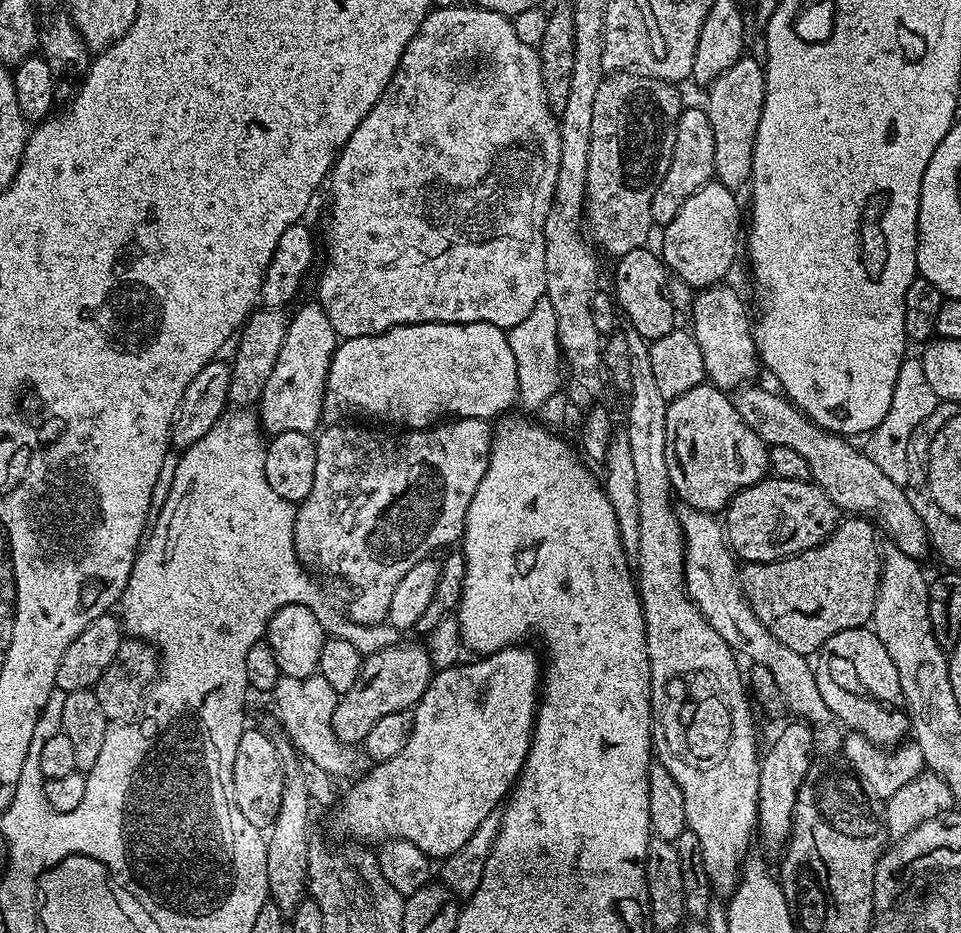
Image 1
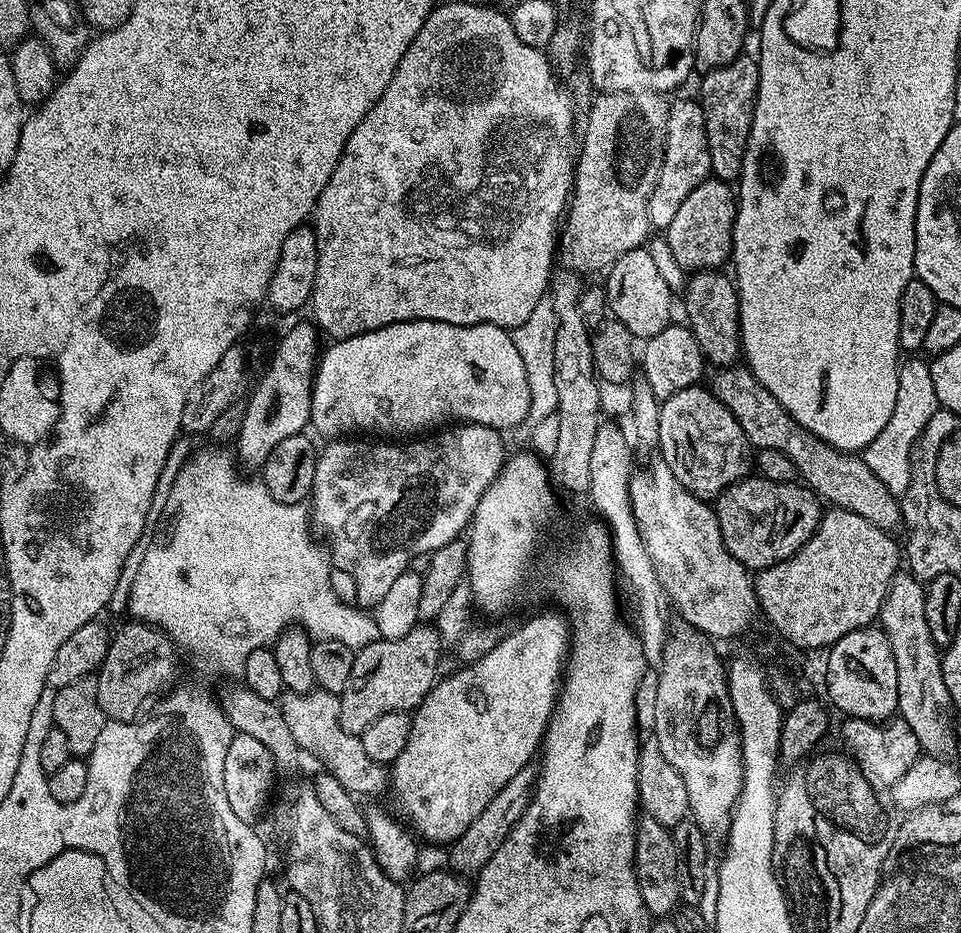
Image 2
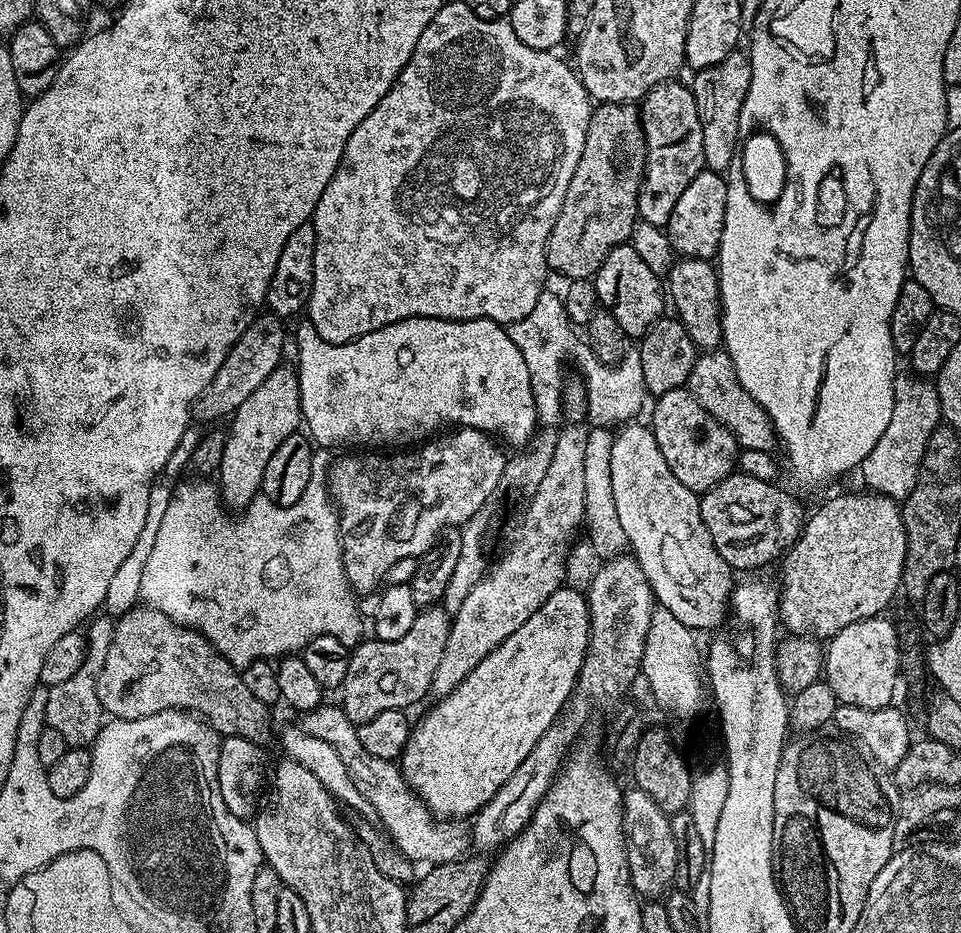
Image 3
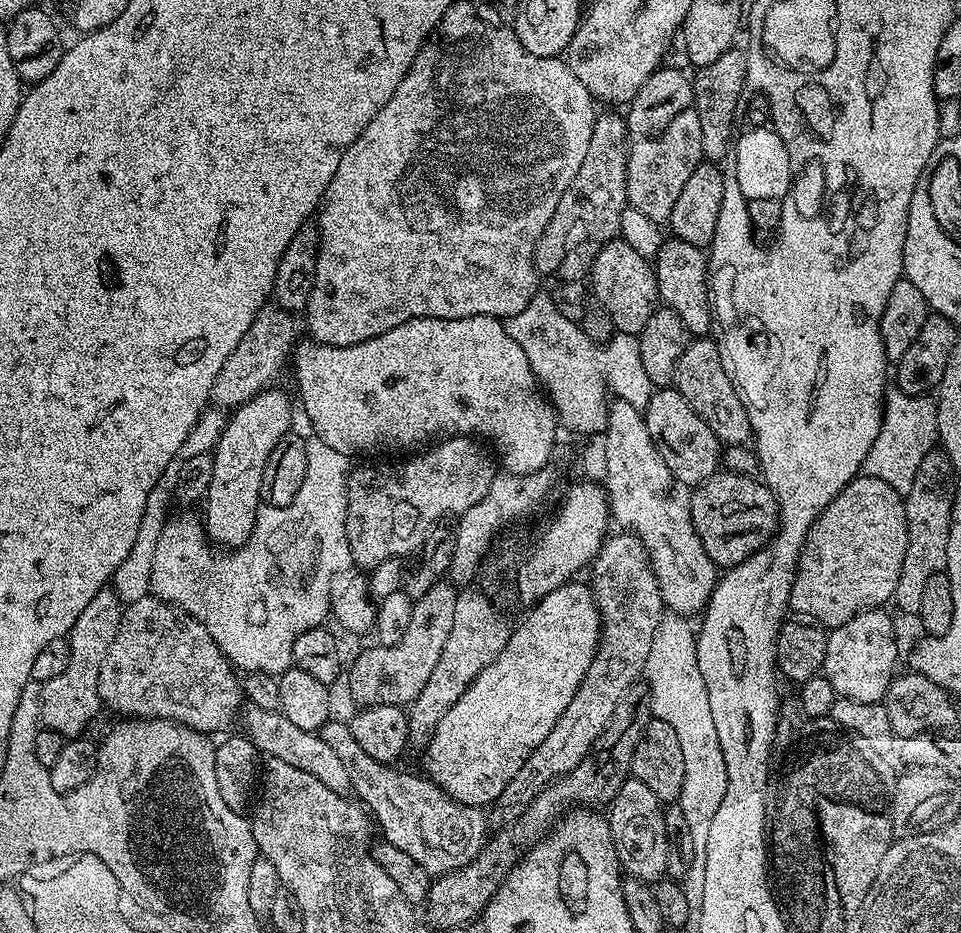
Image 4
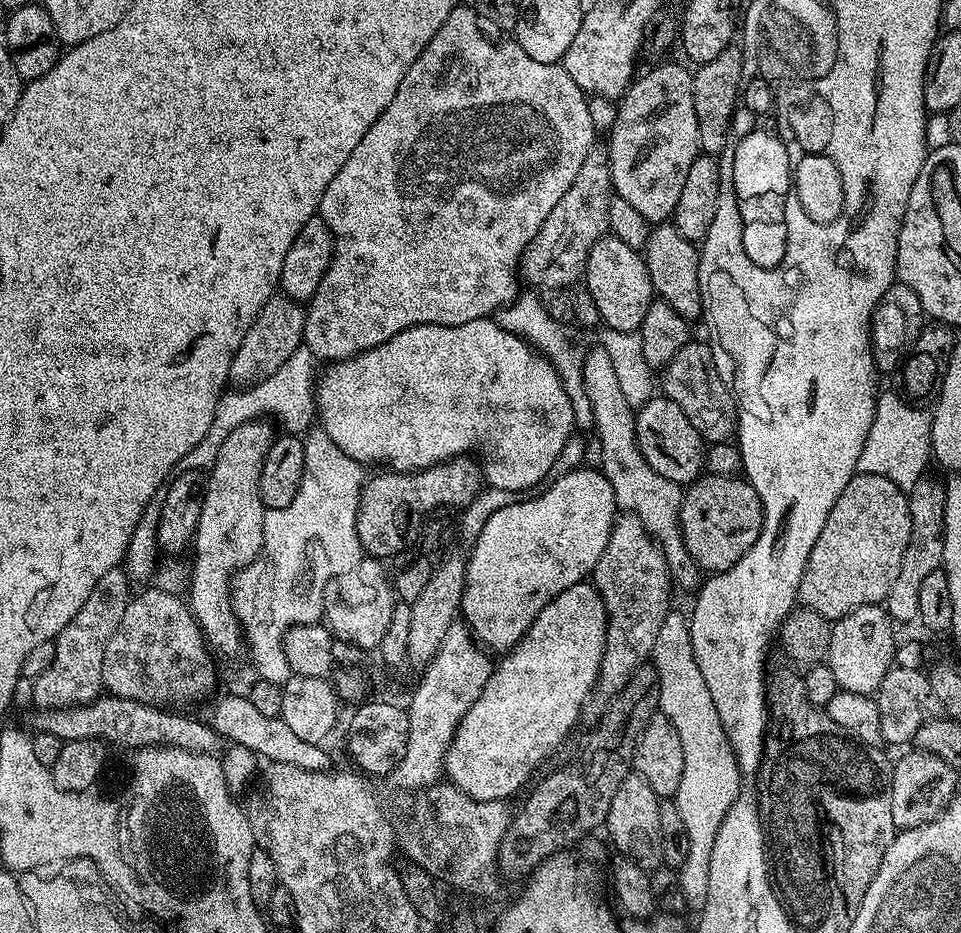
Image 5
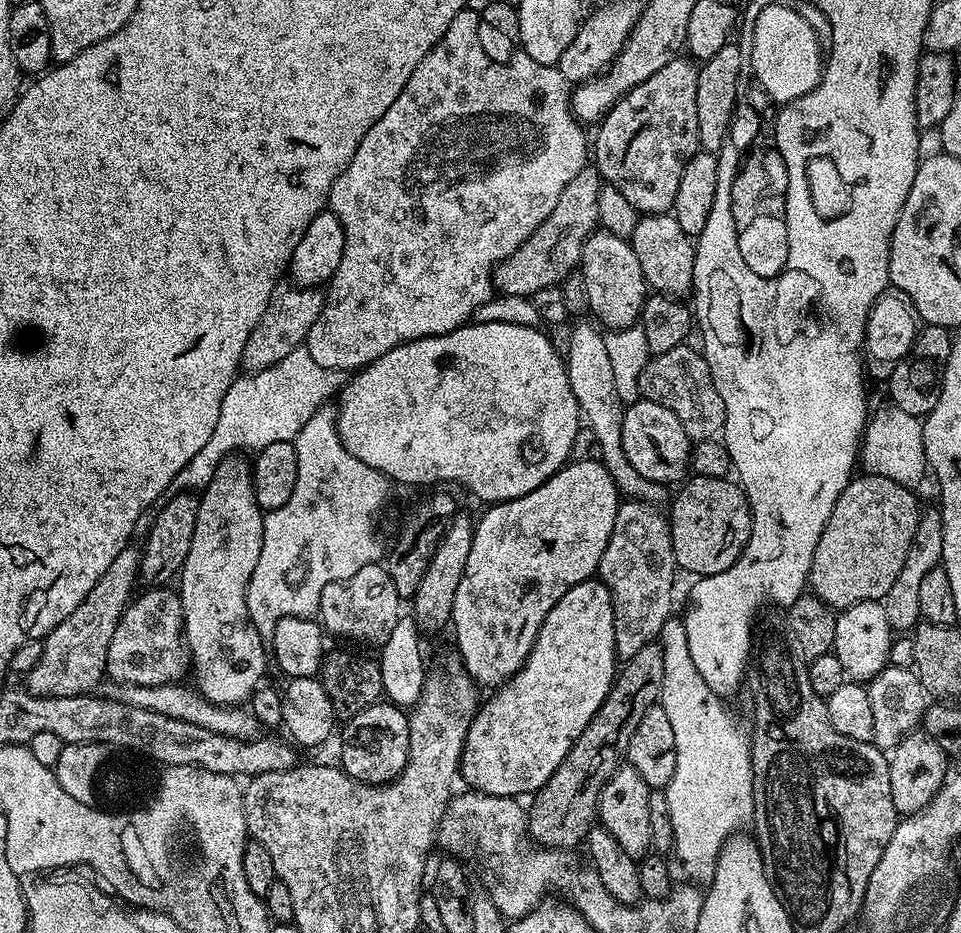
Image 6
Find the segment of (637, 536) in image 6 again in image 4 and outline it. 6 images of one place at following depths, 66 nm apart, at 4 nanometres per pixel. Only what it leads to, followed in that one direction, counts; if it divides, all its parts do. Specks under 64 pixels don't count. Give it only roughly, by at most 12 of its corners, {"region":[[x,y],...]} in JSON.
{"region":[[631,532],[590,565],[600,642],[570,706],[494,808],[521,816],[589,759],[644,676],[666,609]]}

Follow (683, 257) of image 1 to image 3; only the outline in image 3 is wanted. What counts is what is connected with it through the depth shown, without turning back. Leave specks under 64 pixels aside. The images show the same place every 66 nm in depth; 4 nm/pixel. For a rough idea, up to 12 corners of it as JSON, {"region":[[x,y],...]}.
{"region":[[699,172],[666,225],[672,251],[712,260],[727,179]]}

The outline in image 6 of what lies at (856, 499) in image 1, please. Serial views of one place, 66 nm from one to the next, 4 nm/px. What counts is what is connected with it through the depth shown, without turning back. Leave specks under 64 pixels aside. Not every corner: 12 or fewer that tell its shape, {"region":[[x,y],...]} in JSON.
{"region":[[703,351],[652,356],[647,399],[695,442],[723,433],[726,410]]}

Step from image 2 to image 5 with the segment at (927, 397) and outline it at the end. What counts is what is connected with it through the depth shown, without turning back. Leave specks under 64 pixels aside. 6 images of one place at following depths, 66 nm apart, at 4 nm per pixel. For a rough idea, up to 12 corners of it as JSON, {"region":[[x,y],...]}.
{"region":[[881,391],[858,474],[913,491],[931,459],[931,413]]}

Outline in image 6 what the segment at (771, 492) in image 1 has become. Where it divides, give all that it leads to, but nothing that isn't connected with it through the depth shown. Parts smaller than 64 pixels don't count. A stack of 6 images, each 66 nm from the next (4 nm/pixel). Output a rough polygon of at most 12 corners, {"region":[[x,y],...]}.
{"region":[[685,479],[668,516],[677,569],[733,568],[752,537],[743,488]]}

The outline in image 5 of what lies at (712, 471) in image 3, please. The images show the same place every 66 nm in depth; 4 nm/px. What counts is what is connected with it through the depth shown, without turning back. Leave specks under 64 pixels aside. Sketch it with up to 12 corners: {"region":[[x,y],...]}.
{"region":[[653,395],[636,443],[662,478],[699,480],[706,441],[682,406]]}

